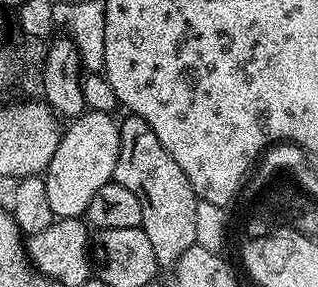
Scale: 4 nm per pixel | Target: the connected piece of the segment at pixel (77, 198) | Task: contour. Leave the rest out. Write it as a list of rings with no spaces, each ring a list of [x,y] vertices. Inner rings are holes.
[[[89,109],[82,112],[82,115],[69,124],[70,127],[61,132],[56,153],[52,161],[47,165],[44,172],[46,188],[48,189],[48,202],[52,204],[52,213],[59,219],[79,218],[85,216],[88,209],[88,201],[104,189],[106,183],[114,178],[116,161],[120,153],[120,133],[118,132],[120,123],[113,114],[104,111],[91,111]]]

